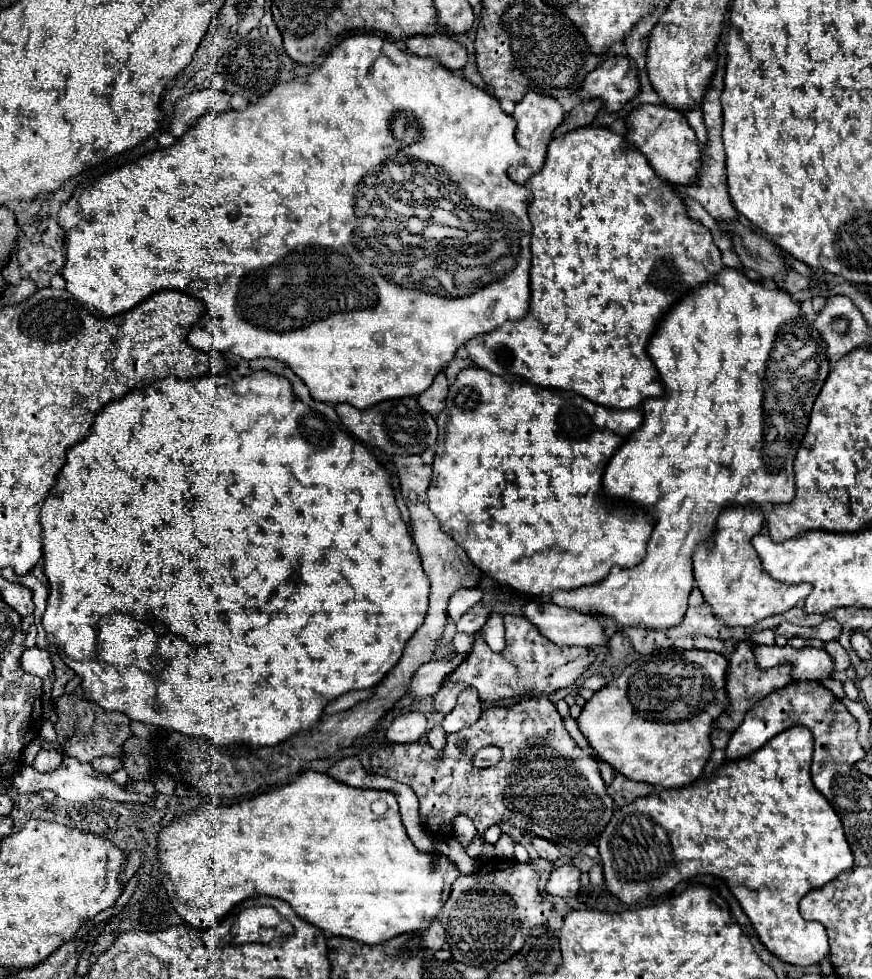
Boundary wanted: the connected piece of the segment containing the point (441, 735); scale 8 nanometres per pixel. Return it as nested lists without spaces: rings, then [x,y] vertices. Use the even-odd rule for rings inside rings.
[[[437,725],[437,727],[433,727],[431,731],[429,731],[429,735],[427,735],[427,741],[429,741],[429,745],[435,749],[435,751],[441,751],[443,747],[445,747],[445,731],[443,731],[443,727],[441,725]]]

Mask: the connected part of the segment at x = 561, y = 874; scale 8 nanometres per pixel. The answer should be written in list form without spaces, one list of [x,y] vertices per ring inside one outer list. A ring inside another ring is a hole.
[[[561,865],[551,871],[549,883],[547,883],[547,893],[559,895],[559,897],[573,897],[581,889],[581,871],[575,865]]]

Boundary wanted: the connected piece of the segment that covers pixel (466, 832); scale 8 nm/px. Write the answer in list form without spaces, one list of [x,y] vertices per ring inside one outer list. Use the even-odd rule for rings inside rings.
[[[457,815],[457,817],[453,819],[453,831],[455,831],[457,841],[459,841],[463,847],[467,847],[467,843],[477,835],[477,829],[475,829],[473,821],[471,821],[469,817],[465,817],[465,815]]]

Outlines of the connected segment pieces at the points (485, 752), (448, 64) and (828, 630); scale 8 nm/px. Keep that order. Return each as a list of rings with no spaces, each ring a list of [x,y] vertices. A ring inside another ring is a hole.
[[[481,747],[477,755],[473,755],[473,765],[475,767],[495,767],[501,761],[501,749],[499,747]]]
[[[435,33],[435,35],[415,35],[407,39],[407,49],[413,55],[429,55],[433,61],[443,65],[449,71],[463,69],[467,63],[467,49],[459,43],[455,43],[449,35],[445,33]]]
[[[825,619],[819,627],[813,629],[813,635],[821,641],[833,641],[833,639],[839,639],[841,635],[841,625],[835,621],[835,619]]]

